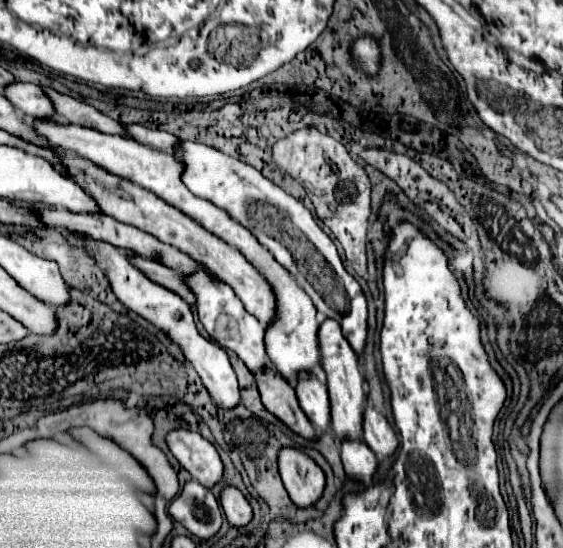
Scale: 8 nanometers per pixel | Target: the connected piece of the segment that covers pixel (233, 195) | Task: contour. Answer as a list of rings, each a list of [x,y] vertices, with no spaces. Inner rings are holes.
[[[183,141],[175,157],[185,163],[183,183],[197,197],[209,199],[217,207],[225,209],[233,219],[247,227],[271,255],[287,267],[299,287],[311,297],[317,311],[335,319],[355,353],[361,353],[367,337],[367,303],[359,283],[345,271],[333,241],[315,223],[309,209],[295,197],[287,195],[273,181],[263,177],[255,167],[233,159],[209,145]]]

